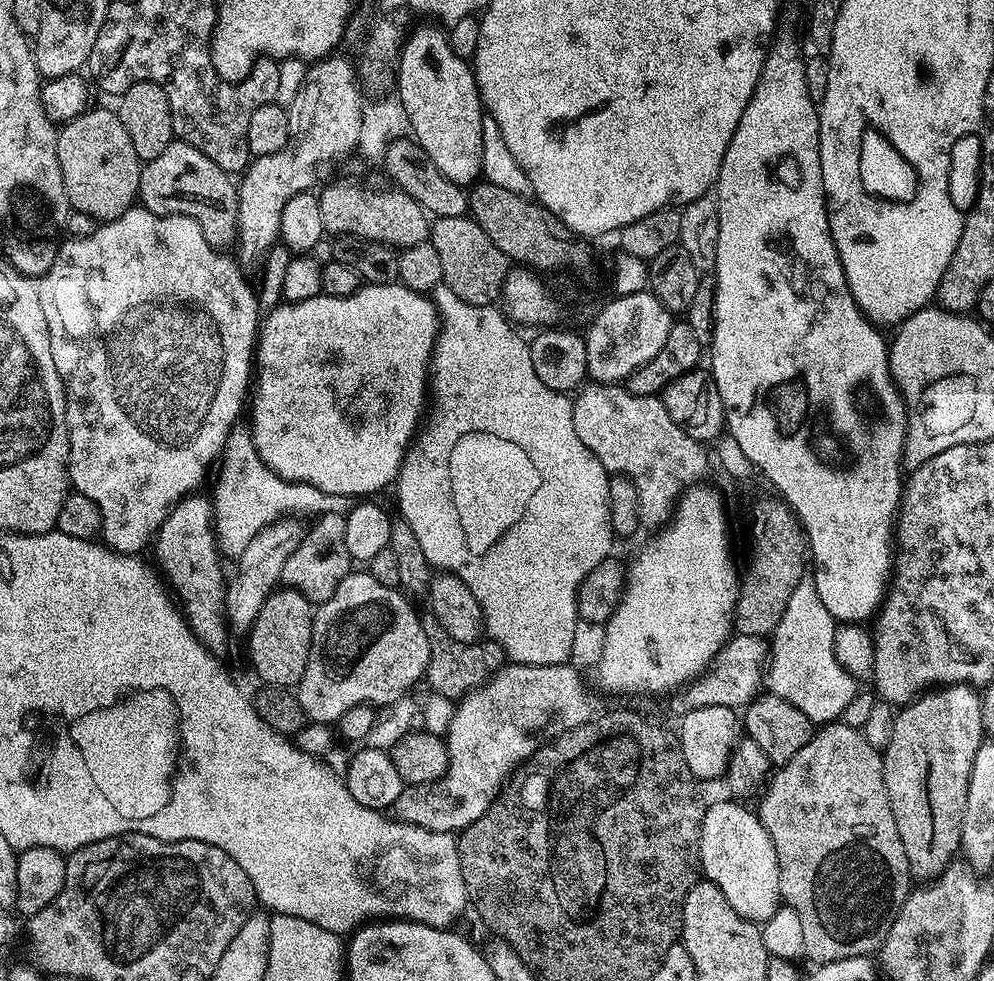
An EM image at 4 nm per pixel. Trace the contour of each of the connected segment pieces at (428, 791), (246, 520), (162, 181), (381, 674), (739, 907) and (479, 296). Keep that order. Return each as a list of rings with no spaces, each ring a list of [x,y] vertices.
[[[505,663],[485,684],[469,692],[455,705],[452,719],[446,724],[448,772],[432,784],[404,787],[402,794],[398,794],[398,798],[392,804],[391,819],[403,824],[413,824],[422,830],[453,834],[459,834],[474,822],[478,822],[478,818],[482,818],[482,814],[486,814],[486,810],[496,800],[496,795],[504,786],[509,774],[517,767],[516,743],[519,740],[524,744],[535,745],[536,736],[555,738],[580,724],[596,719],[601,711],[600,700],[584,685],[580,676],[583,676],[581,669],[573,667],[570,663],[550,666]]]
[[[233,427],[224,443],[224,451],[218,457],[220,473],[216,476],[214,527],[218,547],[225,557],[239,558],[242,550],[250,546],[254,534],[281,518],[303,518],[311,512],[313,517],[319,518],[327,512],[343,513],[349,507],[349,497],[331,496],[309,484],[284,480],[274,474],[258,454],[251,427],[240,427]]]
[[[173,139],[172,144],[166,146],[166,150],[162,150],[162,154],[158,154],[158,158],[147,161],[141,167],[138,200],[143,207],[149,208],[150,211],[159,216],[185,216],[186,218],[194,218],[194,222],[198,222],[198,226],[202,226],[202,234],[206,238],[206,242],[210,242],[212,248],[228,250],[231,244],[233,247],[237,243],[237,191],[238,188],[234,183],[233,177],[229,173],[222,171],[214,162],[210,162],[210,158],[206,158],[206,154],[202,154],[202,150],[190,146],[185,140]]]
[[[353,570],[338,582],[338,590],[315,609],[310,658],[298,685],[300,705],[309,721],[328,726],[351,708],[392,704],[407,697],[411,688],[425,679],[430,646],[423,633],[421,617],[411,603],[413,601],[403,591],[382,586],[367,570]]]
[[[735,799],[720,800],[717,804],[708,804],[704,810],[704,821],[702,822],[702,830],[700,831],[700,867],[702,869],[703,879],[716,884],[718,890],[722,890],[722,894],[726,894],[726,902],[730,902],[730,906],[734,906],[734,910],[742,918],[763,922],[769,920],[776,911],[782,906],[780,898],[780,887],[778,886],[778,858],[774,854],[774,842],[770,842],[770,834],[766,834],[766,830],[762,826],[759,815],[755,811],[752,812],[748,808],[743,808],[743,803],[737,802]]]
[[[471,215],[435,217],[430,224],[430,242],[434,250],[438,250],[438,258],[442,258],[444,283],[458,294],[458,298],[462,298],[462,302],[492,306],[501,299],[510,261],[502,250],[498,250],[498,246],[494,246],[494,242],[490,242],[490,238],[486,238],[486,230],[482,230]]]

